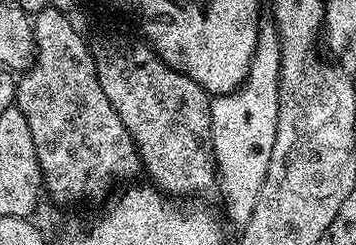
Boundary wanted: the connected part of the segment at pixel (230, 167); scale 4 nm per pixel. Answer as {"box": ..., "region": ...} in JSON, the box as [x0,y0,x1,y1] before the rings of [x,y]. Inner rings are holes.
{"box":[211,26,279,229],"region":[[[274,26],[259,28],[259,40],[249,65],[247,80],[236,91],[217,95],[211,101],[211,149],[215,156],[217,187],[223,190],[227,215],[241,229],[249,221],[261,185],[269,173],[279,112],[279,34]]]}

